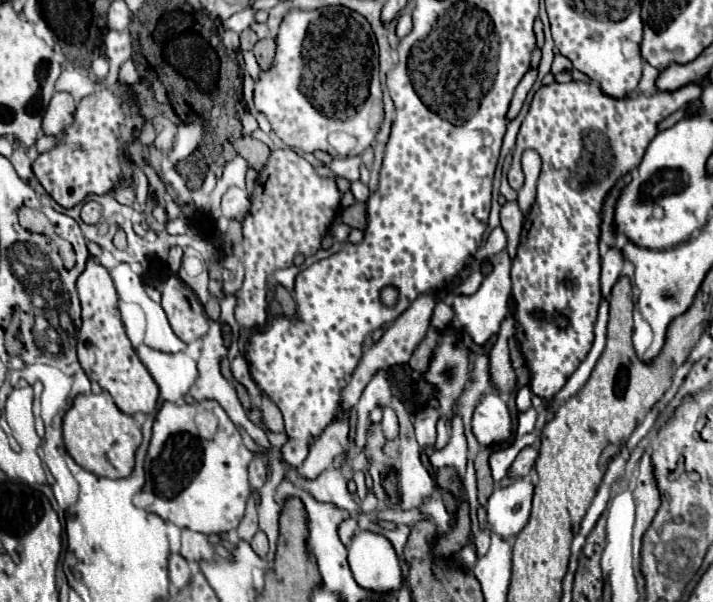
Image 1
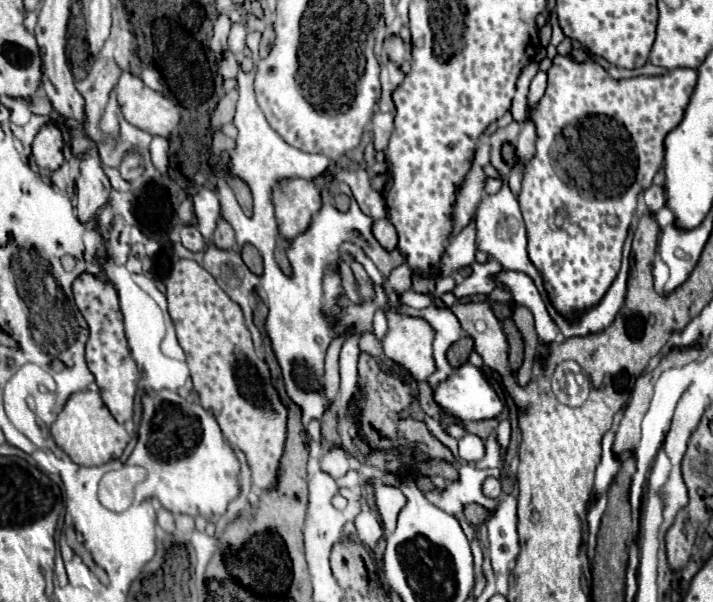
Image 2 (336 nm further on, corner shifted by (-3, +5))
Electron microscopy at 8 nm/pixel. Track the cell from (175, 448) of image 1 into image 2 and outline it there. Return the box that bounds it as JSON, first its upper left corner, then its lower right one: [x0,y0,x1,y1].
[128,390,240,516]

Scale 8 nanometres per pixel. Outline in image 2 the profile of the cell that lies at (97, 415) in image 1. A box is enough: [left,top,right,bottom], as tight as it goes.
[50,390,130,466]

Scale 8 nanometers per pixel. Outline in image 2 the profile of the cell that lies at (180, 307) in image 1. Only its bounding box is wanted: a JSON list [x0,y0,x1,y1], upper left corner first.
[166,260,286,490]

